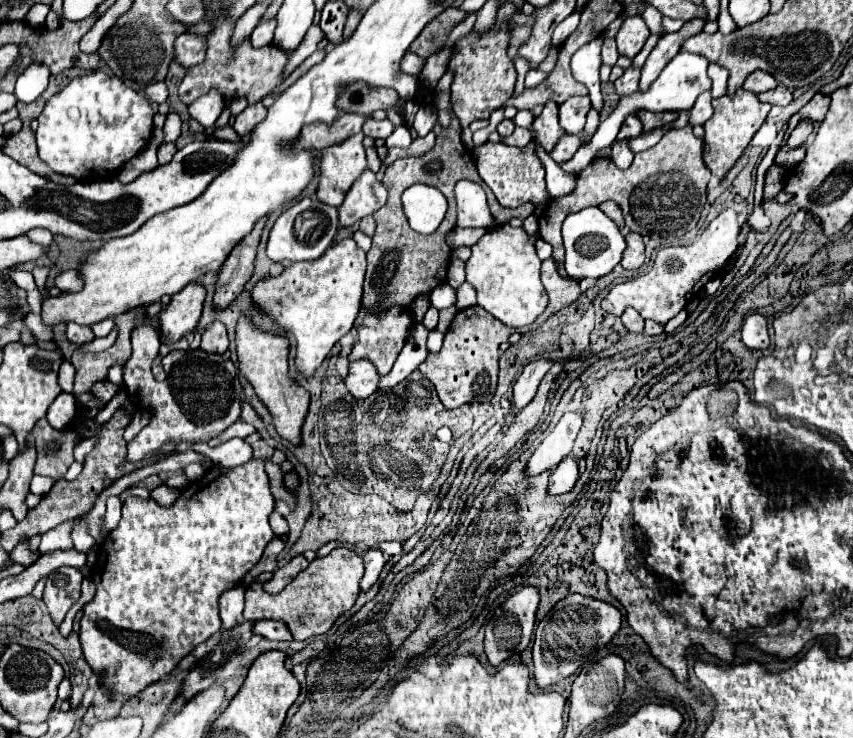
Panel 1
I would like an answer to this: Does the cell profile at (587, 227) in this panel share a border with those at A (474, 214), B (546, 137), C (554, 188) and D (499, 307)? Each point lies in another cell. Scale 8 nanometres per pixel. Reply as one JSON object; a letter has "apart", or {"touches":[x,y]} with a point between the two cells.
{"A":"apart","B":"apart","C":"apart","D":"apart"}

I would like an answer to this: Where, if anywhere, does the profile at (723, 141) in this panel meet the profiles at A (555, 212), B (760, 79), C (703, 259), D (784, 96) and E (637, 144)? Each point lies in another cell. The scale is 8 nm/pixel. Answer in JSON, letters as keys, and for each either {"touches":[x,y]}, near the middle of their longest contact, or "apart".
{"A":{"touches":[702,158]},"B":{"touches":[750,90]},"C":"apart","D":{"touches":[764,101]},"E":"apart"}

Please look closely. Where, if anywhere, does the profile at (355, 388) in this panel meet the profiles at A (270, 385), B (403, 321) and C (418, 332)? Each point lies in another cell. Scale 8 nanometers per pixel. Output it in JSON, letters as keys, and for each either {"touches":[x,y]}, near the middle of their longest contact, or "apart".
{"A":"apart","B":{"touches":[369,362]},"C":{"touches":[378,383]}}

